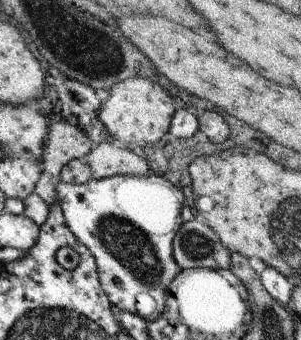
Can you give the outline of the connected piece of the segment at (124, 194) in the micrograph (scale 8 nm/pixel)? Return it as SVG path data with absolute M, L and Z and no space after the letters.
M157 174L142 176L111 176L94 180L90 178L82 184L55 184L55 199L61 208L65 225L94 257L98 282L108 302L121 312L129 312L147 321L155 321L165 305L165 289L169 281L181 271L173 259L171 239L183 223L179 218L183 207L183 195L177 186Z

